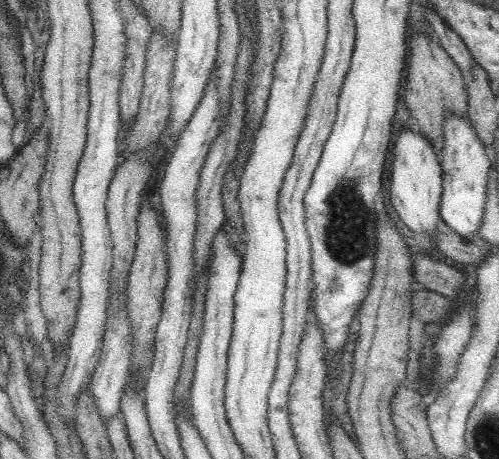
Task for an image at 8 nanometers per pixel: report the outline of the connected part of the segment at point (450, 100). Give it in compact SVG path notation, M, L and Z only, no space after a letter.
M422 29L413 33L412 40L408 41L407 56L405 57L406 85L404 85L404 103L408 110L408 127L419 135L423 135L434 148L442 145L443 133L441 125L444 116L462 116L466 118L466 77L462 77L460 68L451 57L432 43Z

